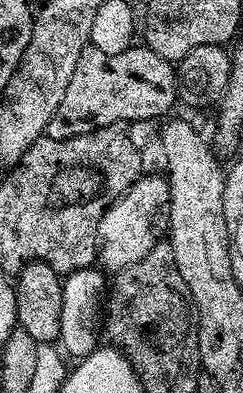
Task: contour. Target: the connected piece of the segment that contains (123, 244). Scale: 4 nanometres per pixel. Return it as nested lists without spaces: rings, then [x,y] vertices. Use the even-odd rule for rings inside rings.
[[[142,174],[104,211],[97,222],[97,261],[108,272],[116,273],[138,263],[168,232],[170,187],[166,176]]]

